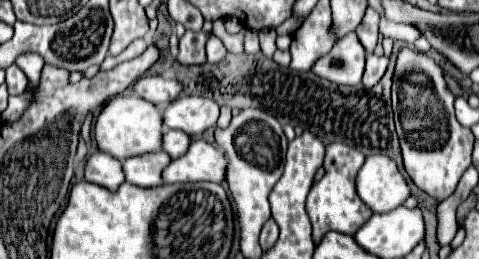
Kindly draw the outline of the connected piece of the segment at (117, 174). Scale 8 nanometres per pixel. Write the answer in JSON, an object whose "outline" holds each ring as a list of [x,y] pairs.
{"outline":[[[95,152],[87,158],[85,180],[105,186],[107,190],[117,190],[125,182],[125,172],[117,158],[105,152]]]}

